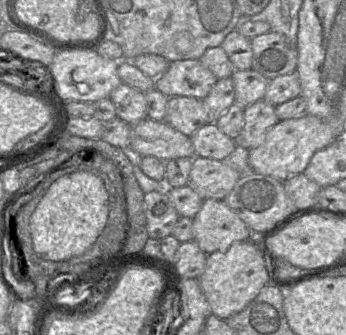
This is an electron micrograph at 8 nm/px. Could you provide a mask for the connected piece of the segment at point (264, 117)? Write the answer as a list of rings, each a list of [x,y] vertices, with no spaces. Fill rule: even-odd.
[[[265,100],[257,101],[244,109],[244,127],[234,141],[248,150],[256,148],[263,144],[267,132],[278,122],[275,106]]]

